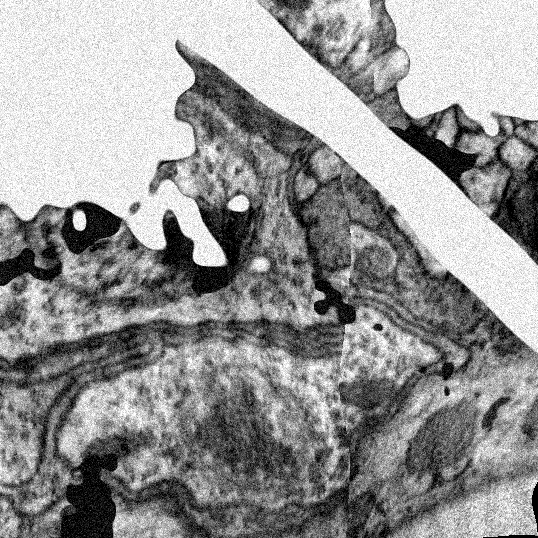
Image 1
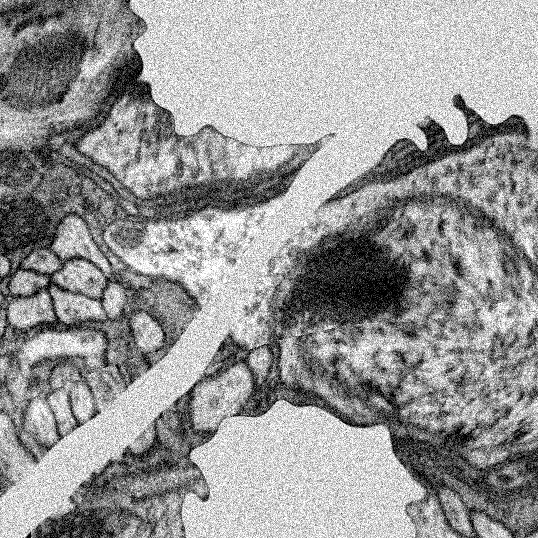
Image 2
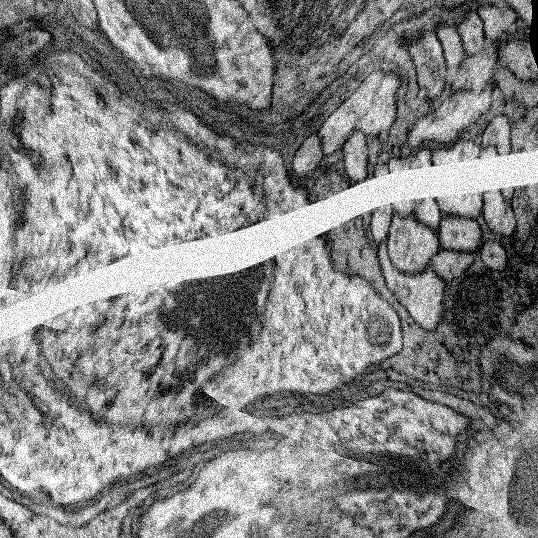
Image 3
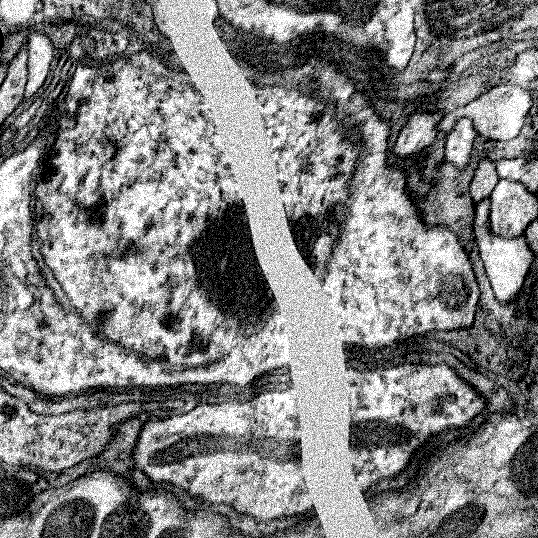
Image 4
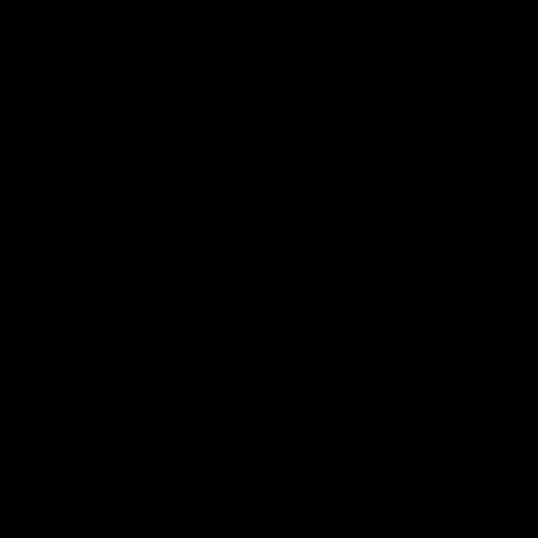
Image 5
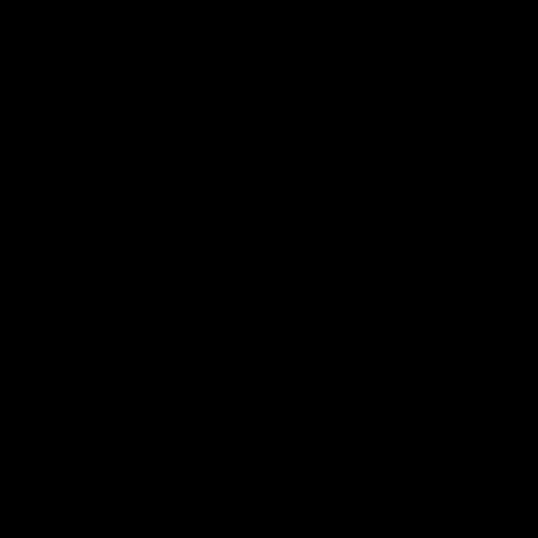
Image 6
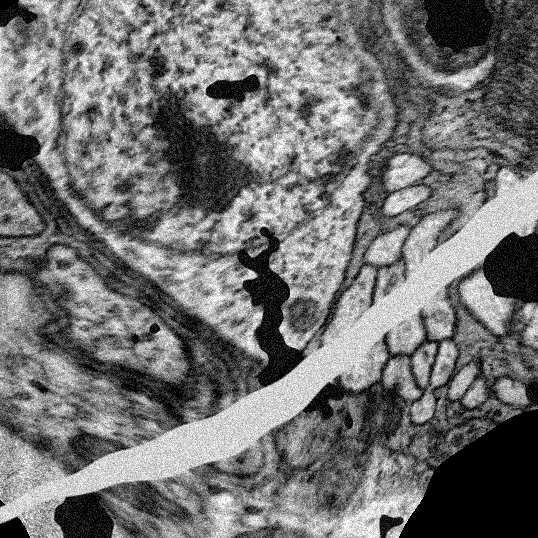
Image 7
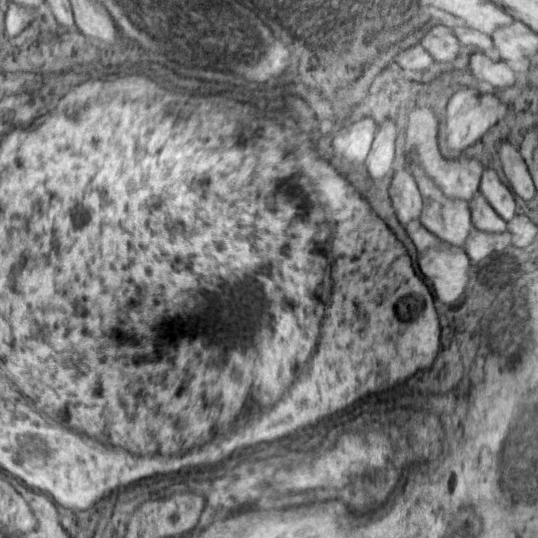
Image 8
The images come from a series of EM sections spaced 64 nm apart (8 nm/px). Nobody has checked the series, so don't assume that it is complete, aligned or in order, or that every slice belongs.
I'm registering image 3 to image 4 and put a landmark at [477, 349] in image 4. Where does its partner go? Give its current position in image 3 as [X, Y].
[418, 369]

